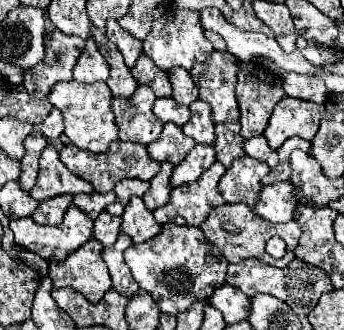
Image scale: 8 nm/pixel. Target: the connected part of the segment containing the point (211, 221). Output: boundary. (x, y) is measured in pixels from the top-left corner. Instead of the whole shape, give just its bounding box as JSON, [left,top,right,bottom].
[200,204,300,268]

